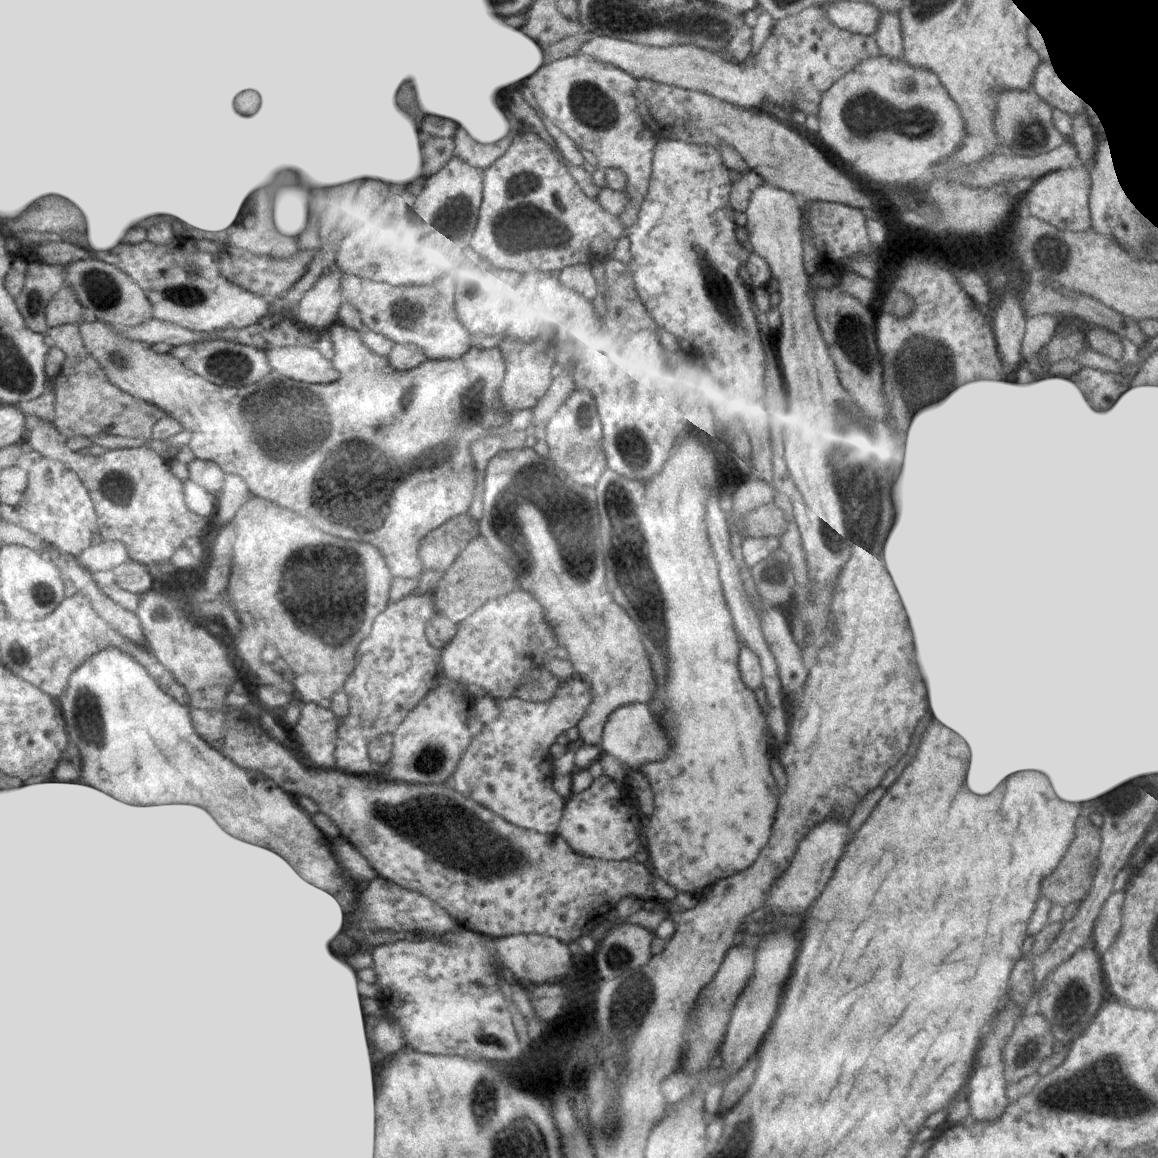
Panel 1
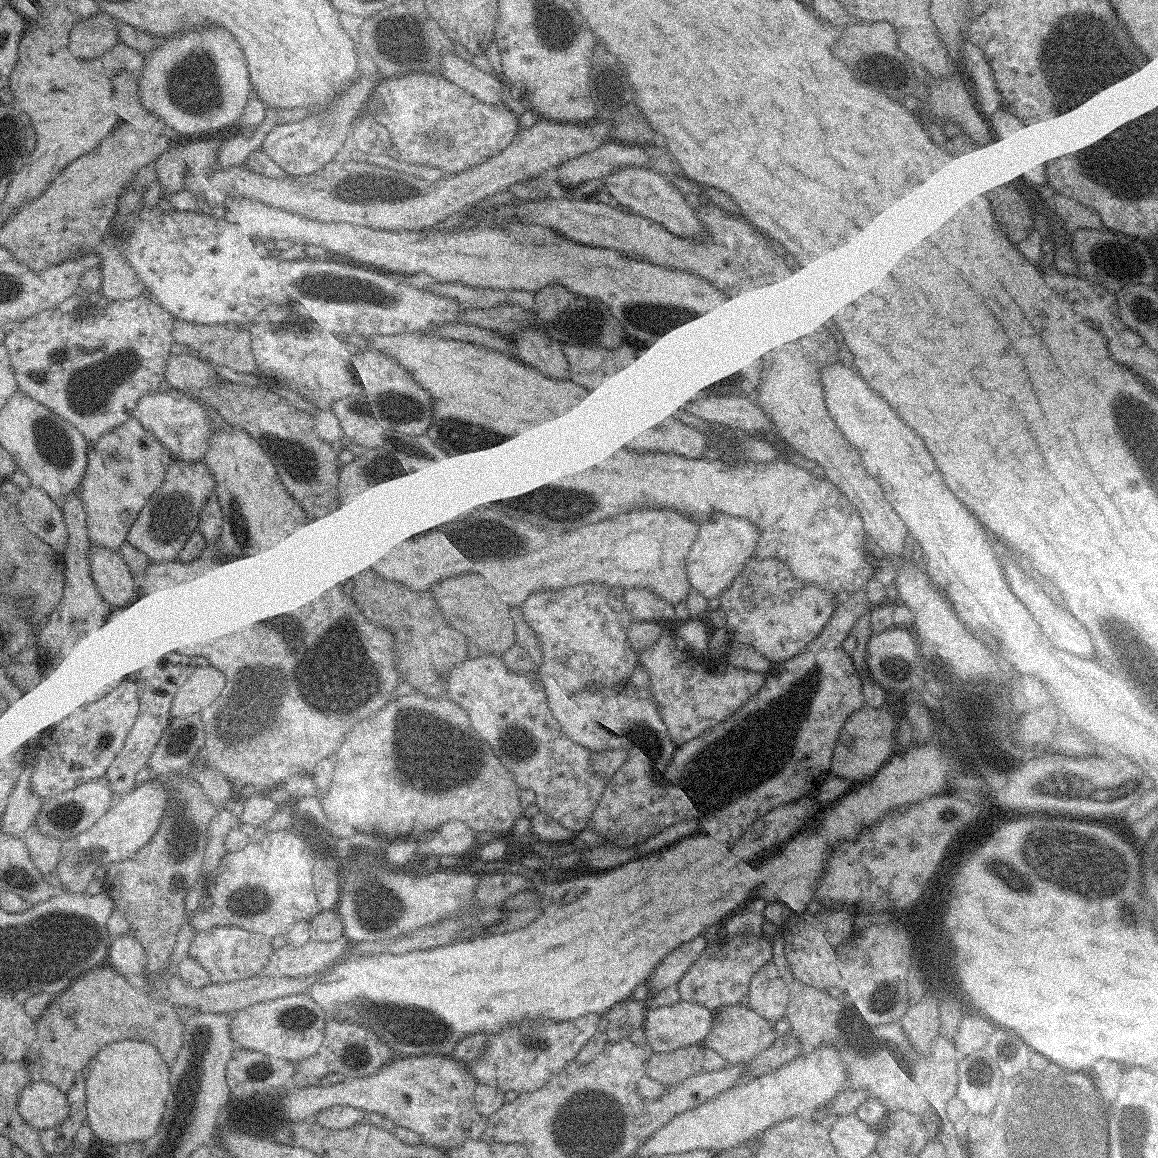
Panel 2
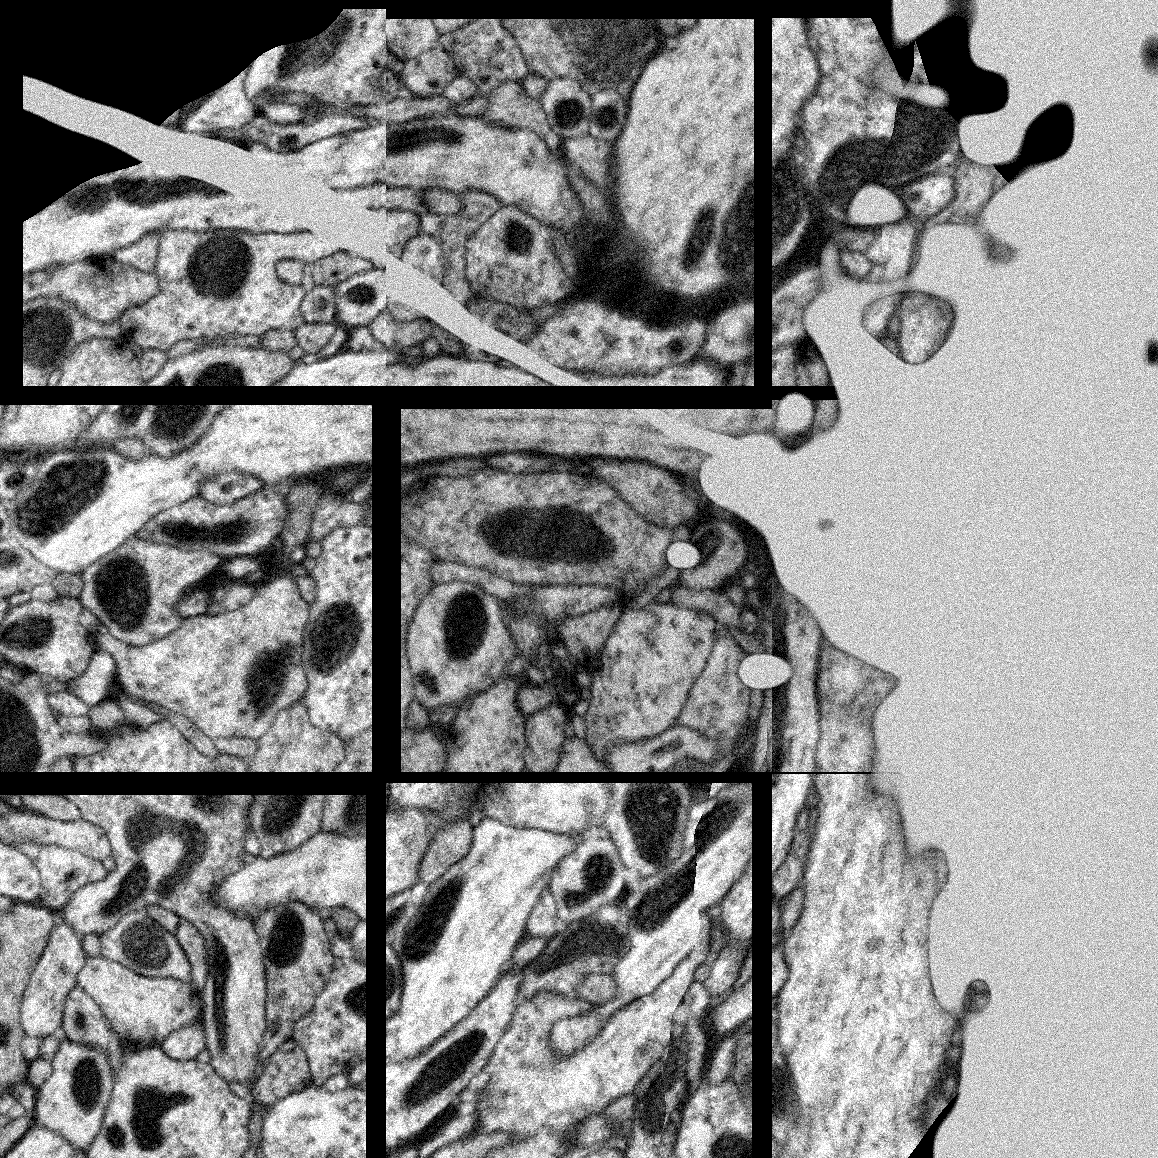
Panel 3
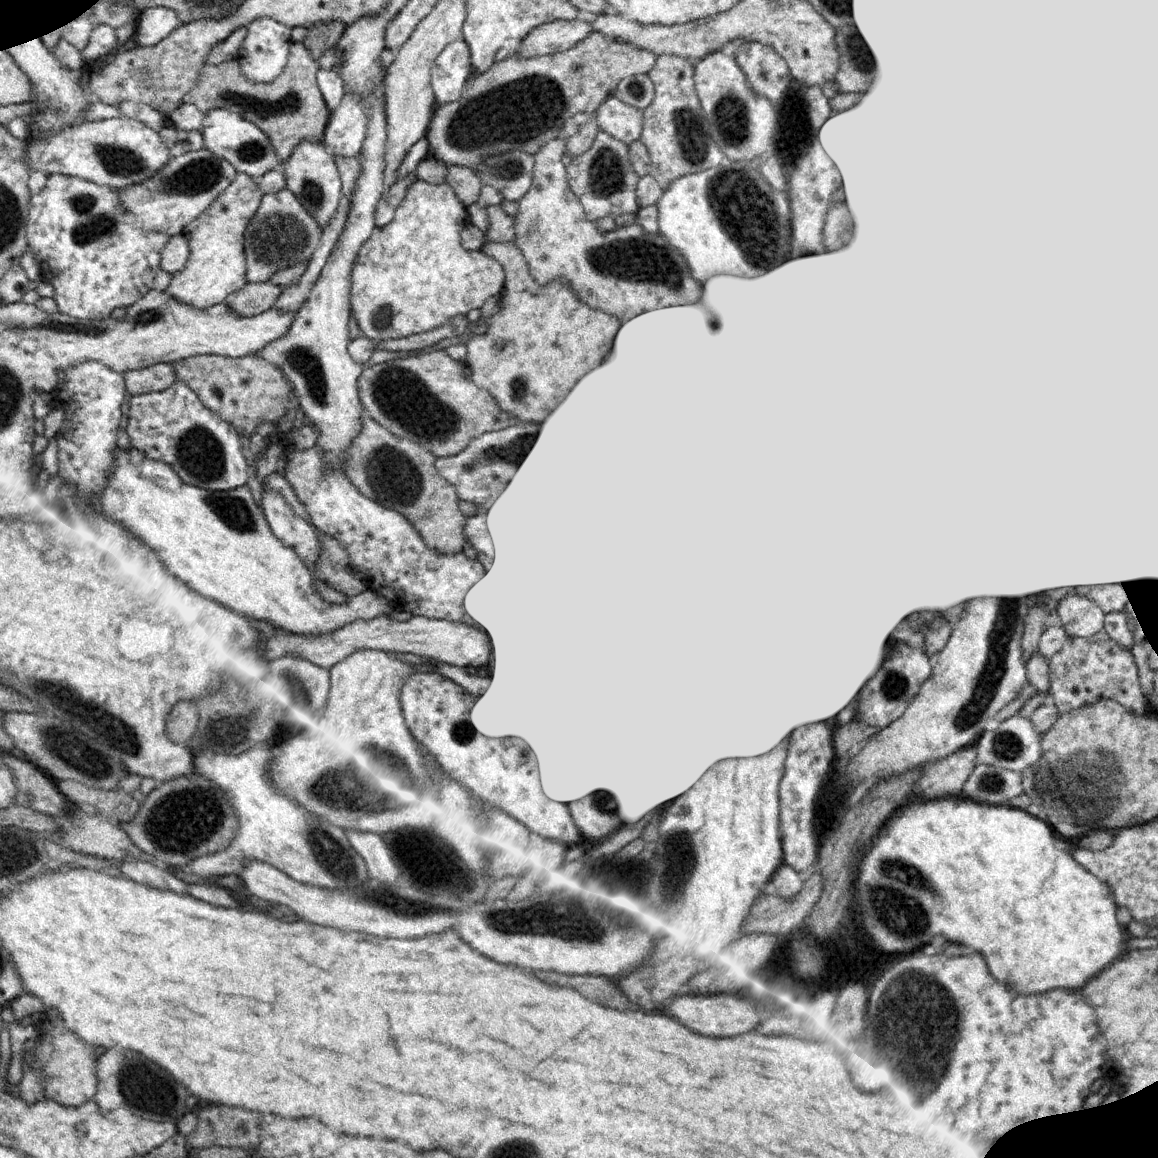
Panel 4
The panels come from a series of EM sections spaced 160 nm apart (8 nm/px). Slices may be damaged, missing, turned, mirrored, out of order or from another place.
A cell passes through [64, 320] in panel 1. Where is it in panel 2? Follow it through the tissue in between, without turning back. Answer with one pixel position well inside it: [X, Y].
[45, 851]

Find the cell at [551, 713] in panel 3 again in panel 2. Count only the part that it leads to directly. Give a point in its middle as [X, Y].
[643, 606]

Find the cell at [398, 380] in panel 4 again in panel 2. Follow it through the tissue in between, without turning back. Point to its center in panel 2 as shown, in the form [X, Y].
[425, 648]

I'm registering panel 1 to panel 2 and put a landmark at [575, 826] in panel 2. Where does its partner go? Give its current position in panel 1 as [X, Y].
[324, 756]

